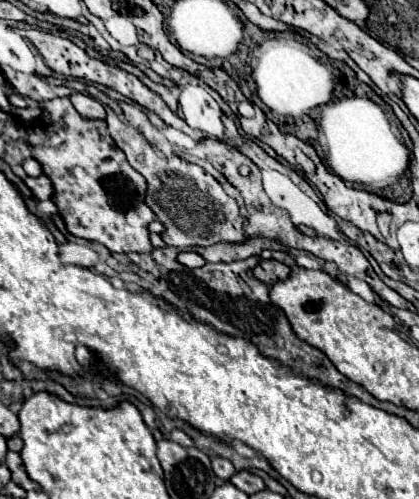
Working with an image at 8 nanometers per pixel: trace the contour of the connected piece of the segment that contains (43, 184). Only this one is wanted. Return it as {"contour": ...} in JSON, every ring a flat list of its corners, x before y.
{"contour":[[47,175,25,177,25,183,39,201,45,201,45,199,49,199,53,195,53,183,51,183,51,179]]}

